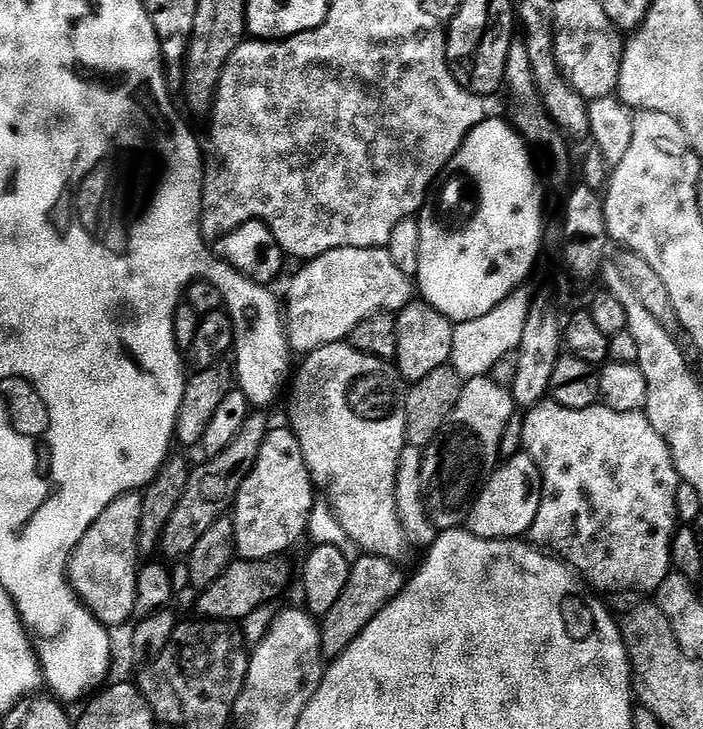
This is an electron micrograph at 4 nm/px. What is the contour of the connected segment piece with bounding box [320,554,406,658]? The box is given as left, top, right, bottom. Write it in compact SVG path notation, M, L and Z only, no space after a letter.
M367 554L359 558L360 561L352 564L346 590L342 590L338 602L334 602L320 624L320 649L328 658L341 656L360 637L362 630L366 630L366 626L370 626L380 611L403 590L406 583L406 576L400 573L401 565L397 561Z

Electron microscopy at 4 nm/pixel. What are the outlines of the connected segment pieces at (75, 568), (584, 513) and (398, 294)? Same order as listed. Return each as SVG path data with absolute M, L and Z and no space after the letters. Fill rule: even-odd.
M126 492L110 502L110 506L106 506L106 510L102 510L100 517L92 523L90 530L86 530L79 546L72 551L67 577L73 592L97 618L132 616L136 573L142 563L138 534L142 522L143 501L143 495Z
M541 402L527 409L524 415L524 448L523 451L540 471L540 505L538 518L534 518L530 540L535 547L555 554L565 564L571 566L593 589L596 588L649 588L655 590L673 571L672 538L676 534L678 519L676 515L676 495L681 478L676 473L676 463L668 443L650 426L647 415L643 411L619 412L603 406L593 406L582 410L570 410L561 404Z
M387 247L330 250L300 266L296 277L292 280L292 285L288 288L286 331L290 347L293 353L307 354L322 346L347 341L351 337L354 326L358 326L358 322L366 322L366 318L376 316L379 312L389 314L401 312L406 305L412 303L413 299L413 281L406 274L402 274L398 266L394 266L394 258L390 258Z

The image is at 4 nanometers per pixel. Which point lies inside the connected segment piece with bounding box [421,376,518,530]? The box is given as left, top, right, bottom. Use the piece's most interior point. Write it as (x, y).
(463, 455)

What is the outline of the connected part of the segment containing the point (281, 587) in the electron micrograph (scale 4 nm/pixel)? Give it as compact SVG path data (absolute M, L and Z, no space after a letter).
M280 558L270 560L233 559L232 565L208 588L199 593L196 608L208 622L243 622L259 608L271 605L288 588L288 568Z

